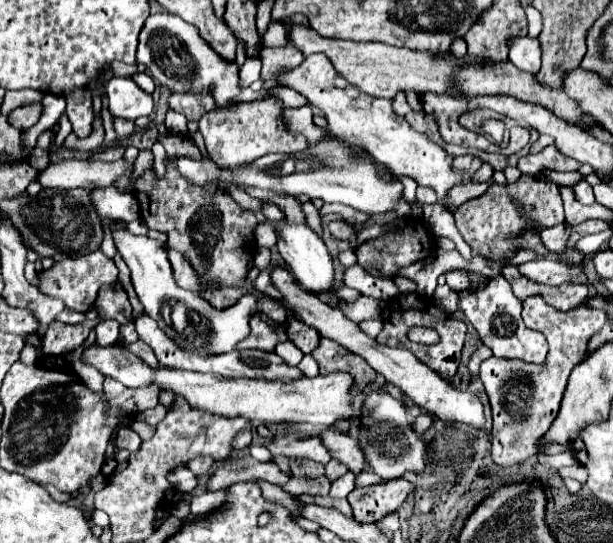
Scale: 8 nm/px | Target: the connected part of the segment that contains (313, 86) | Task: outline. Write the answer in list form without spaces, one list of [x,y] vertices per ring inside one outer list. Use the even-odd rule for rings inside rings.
[[[316,53],[306,57],[294,69],[282,69],[276,73],[280,85],[286,85],[306,97],[310,107],[324,113],[330,133],[346,139],[346,143],[358,143],[372,159],[390,167],[396,175],[408,175],[418,181],[418,185],[432,187],[438,195],[438,203],[444,203],[450,187],[462,183],[462,175],[452,171],[452,157],[446,155],[436,143],[432,143],[424,133],[410,129],[404,117],[398,117],[388,99],[370,97],[348,81],[344,81],[332,67],[332,63]]]

